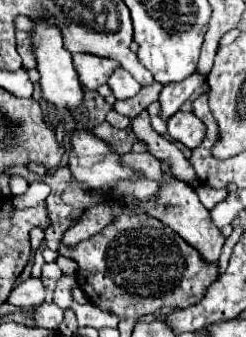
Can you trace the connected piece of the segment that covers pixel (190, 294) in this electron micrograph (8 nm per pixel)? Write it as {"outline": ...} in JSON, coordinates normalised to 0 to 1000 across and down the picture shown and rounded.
{"outline":[[[508,620],[476,656],[435,668],[411,691],[386,703],[329,715],[297,739],[272,739],[240,727],[240,757],[272,757],[313,774],[313,840],[346,864],[370,899],[411,911],[419,923],[443,923],[476,935],[484,947],[533,947],[598,929],[630,929],[638,917],[687,911],[687,917],[760,917],[768,905],[817,899],[833,881],[841,852],[882,828],[882,786],[833,786],[833,774],[809,763],[809,751],[760,727],[720,691],[703,691],[671,662],[606,644],[606,638],[557,638],[524,620]]]}

